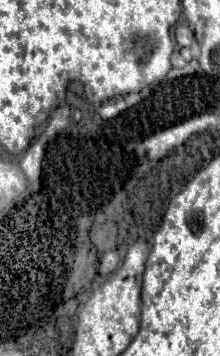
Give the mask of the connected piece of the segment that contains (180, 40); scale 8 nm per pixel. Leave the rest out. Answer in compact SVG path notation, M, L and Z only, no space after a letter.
M179 24L175 28L175 38L177 38L177 44L185 46L185 48L191 48L193 42L195 42L195 34L193 34L193 30L187 24Z

